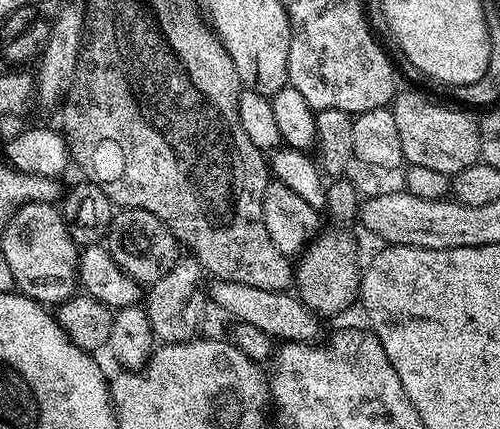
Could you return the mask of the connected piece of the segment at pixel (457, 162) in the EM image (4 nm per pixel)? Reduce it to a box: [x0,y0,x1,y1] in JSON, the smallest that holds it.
[390,88,481,176]

